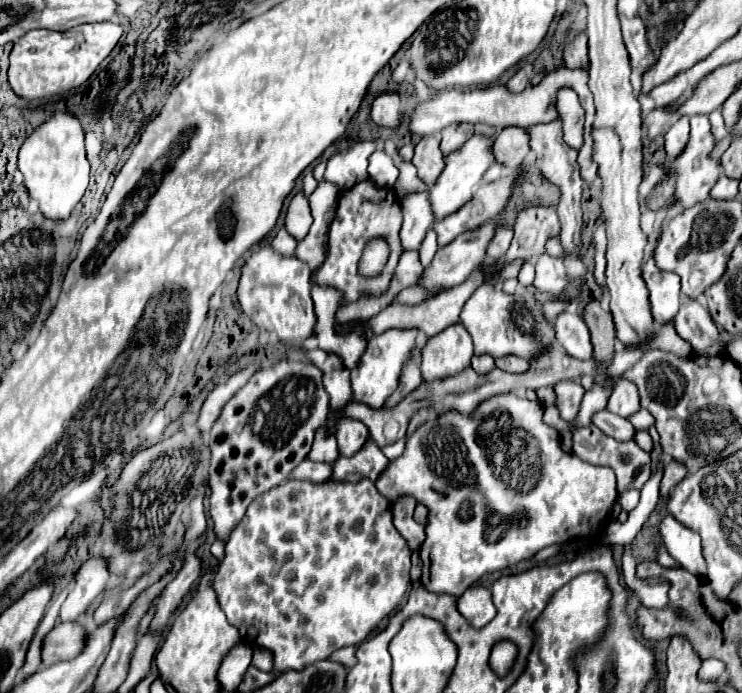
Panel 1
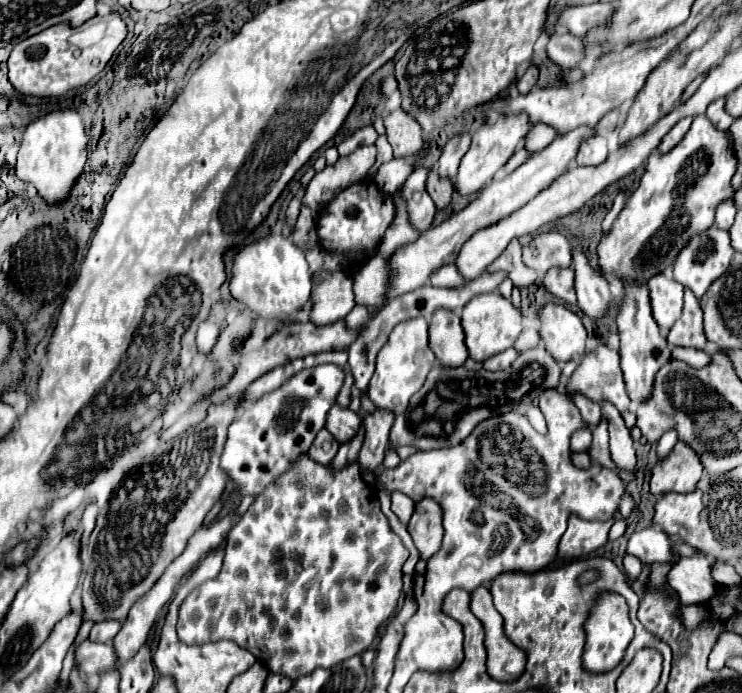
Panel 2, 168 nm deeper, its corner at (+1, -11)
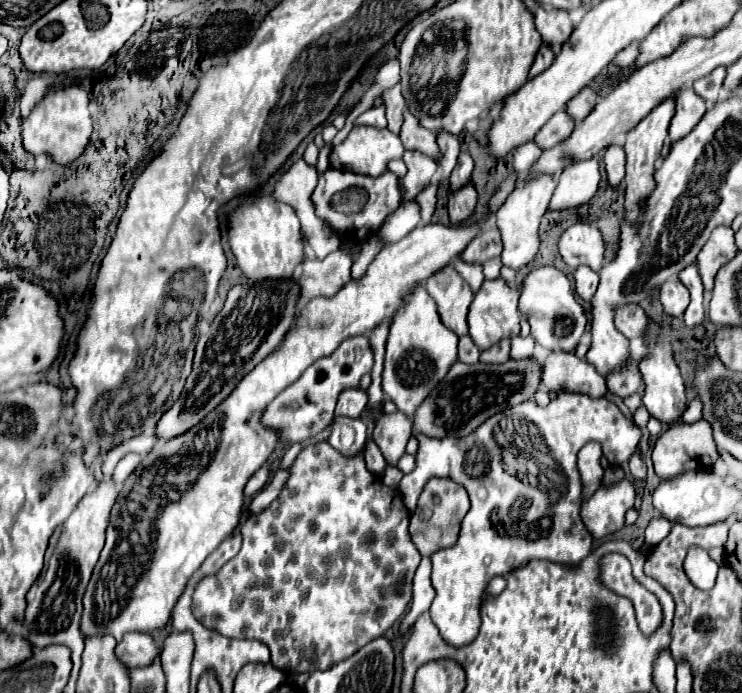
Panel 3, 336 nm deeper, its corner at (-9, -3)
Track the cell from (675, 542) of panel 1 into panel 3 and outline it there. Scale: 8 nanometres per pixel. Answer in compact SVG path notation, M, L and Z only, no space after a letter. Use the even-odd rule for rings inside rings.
M654 517L648 527L646 527L646 545L654 547L656 543L660 543L666 535L670 533L670 521L666 521L664 517Z

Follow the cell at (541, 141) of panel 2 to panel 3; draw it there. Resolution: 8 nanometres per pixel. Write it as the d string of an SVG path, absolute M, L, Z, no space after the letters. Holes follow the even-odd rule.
M586 87L582 93L578 93L576 97L572 97L566 105L566 113L572 115L572 119L578 123L580 119L584 119L584 115L588 115L588 111L594 107L594 97L598 95L596 89Z

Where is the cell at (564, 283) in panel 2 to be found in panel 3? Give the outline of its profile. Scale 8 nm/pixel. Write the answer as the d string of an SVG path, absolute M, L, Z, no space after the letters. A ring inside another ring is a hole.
M578 267L578 269L574 269L572 275L574 275L576 293L584 301L590 301L596 293L596 287L598 287L598 273L594 273L590 267Z

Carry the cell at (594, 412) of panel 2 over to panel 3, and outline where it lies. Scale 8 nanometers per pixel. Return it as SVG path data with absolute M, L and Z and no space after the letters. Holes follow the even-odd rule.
M554 351L546 357L542 383L554 393L572 391L584 393L594 399L604 397L608 393L604 377L598 375L592 365L578 359L574 353L562 351Z

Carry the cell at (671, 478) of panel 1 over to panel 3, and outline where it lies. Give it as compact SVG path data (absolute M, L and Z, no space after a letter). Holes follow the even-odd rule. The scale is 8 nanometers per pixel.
M700 419L692 425L682 425L682 423L672 425L666 433L660 435L660 439L656 441L654 451L652 451L654 471L660 479L674 479L676 475L682 475L684 471L712 469L718 459L720 459L720 453L716 451L710 423L704 419Z

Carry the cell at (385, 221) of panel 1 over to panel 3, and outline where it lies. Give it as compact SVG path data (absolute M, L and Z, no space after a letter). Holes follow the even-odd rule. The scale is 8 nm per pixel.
M328 169L326 173L318 175L318 187L312 193L312 201L316 205L316 215L324 219L342 239L364 241L380 229L390 213L400 207L402 193L398 177L390 171L386 171L380 179L372 179L366 175Z

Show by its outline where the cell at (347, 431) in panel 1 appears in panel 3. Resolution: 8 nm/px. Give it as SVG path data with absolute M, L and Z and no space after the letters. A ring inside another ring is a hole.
M346 389L346 391L340 393L338 405L336 405L336 415L346 415L346 417L358 419L358 417L362 417L362 413L364 413L366 401L368 401L366 391Z

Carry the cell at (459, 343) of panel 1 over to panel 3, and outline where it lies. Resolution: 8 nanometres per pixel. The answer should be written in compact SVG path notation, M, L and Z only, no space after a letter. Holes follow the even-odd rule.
M448 265L426 281L426 289L438 305L442 323L458 337L468 335L466 315L474 297L468 283Z

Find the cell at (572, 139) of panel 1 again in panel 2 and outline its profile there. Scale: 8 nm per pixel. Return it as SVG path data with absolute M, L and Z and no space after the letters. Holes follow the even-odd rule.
M596 135L594 139L590 139L590 143L586 143L586 147L582 147L582 151L578 151L576 163L584 165L584 167L596 167L596 165L604 163L606 157L608 157L606 137Z

